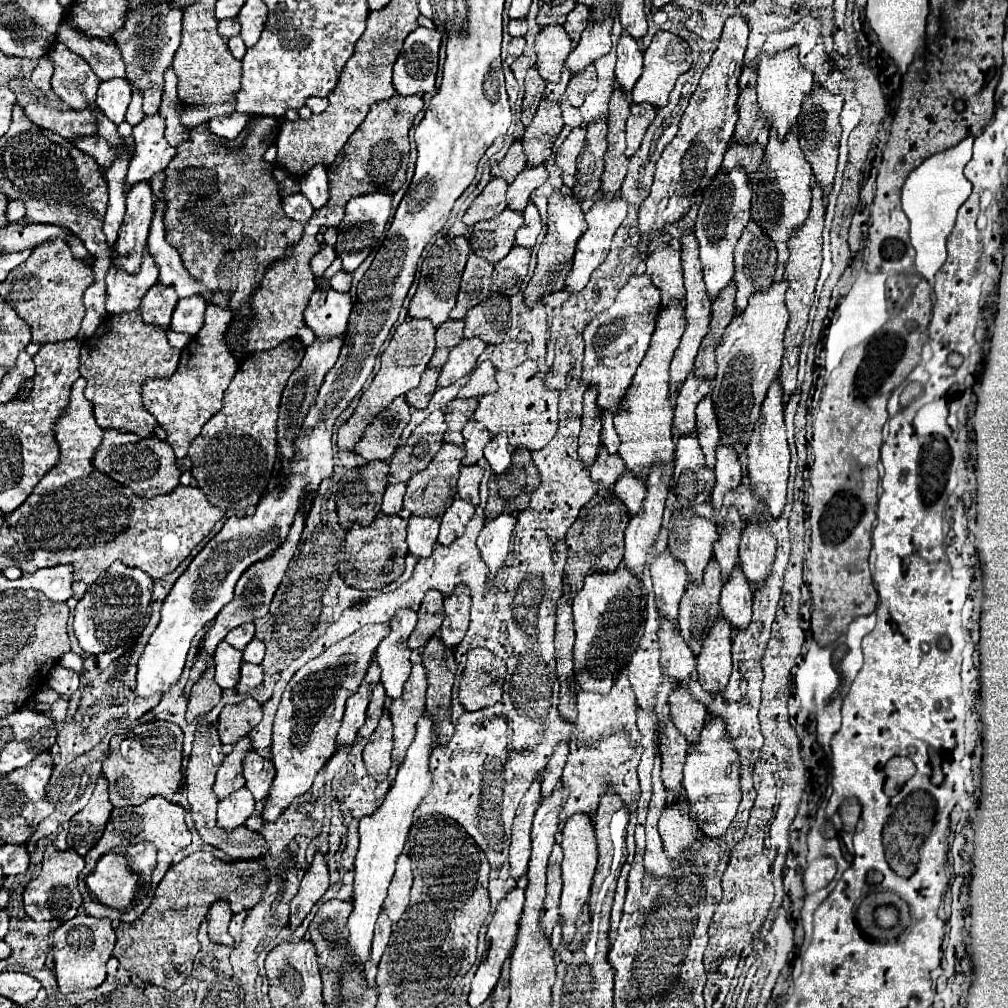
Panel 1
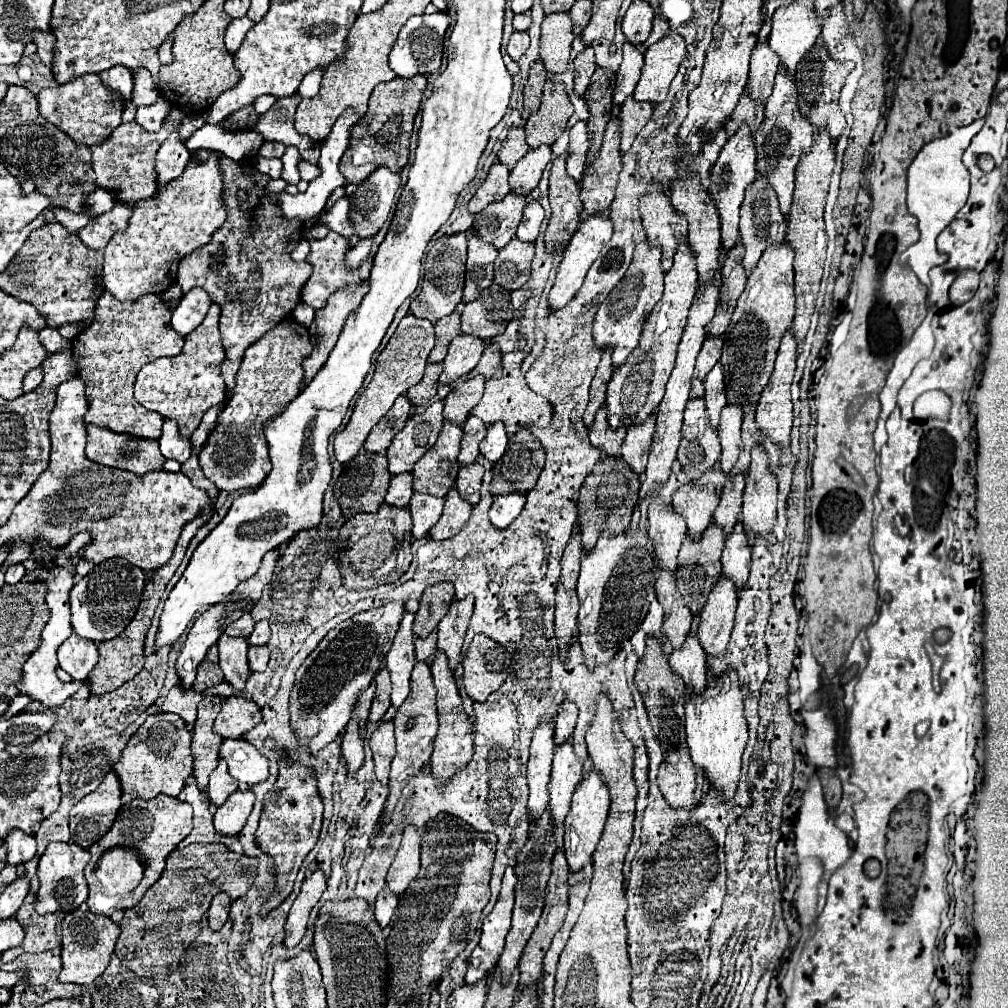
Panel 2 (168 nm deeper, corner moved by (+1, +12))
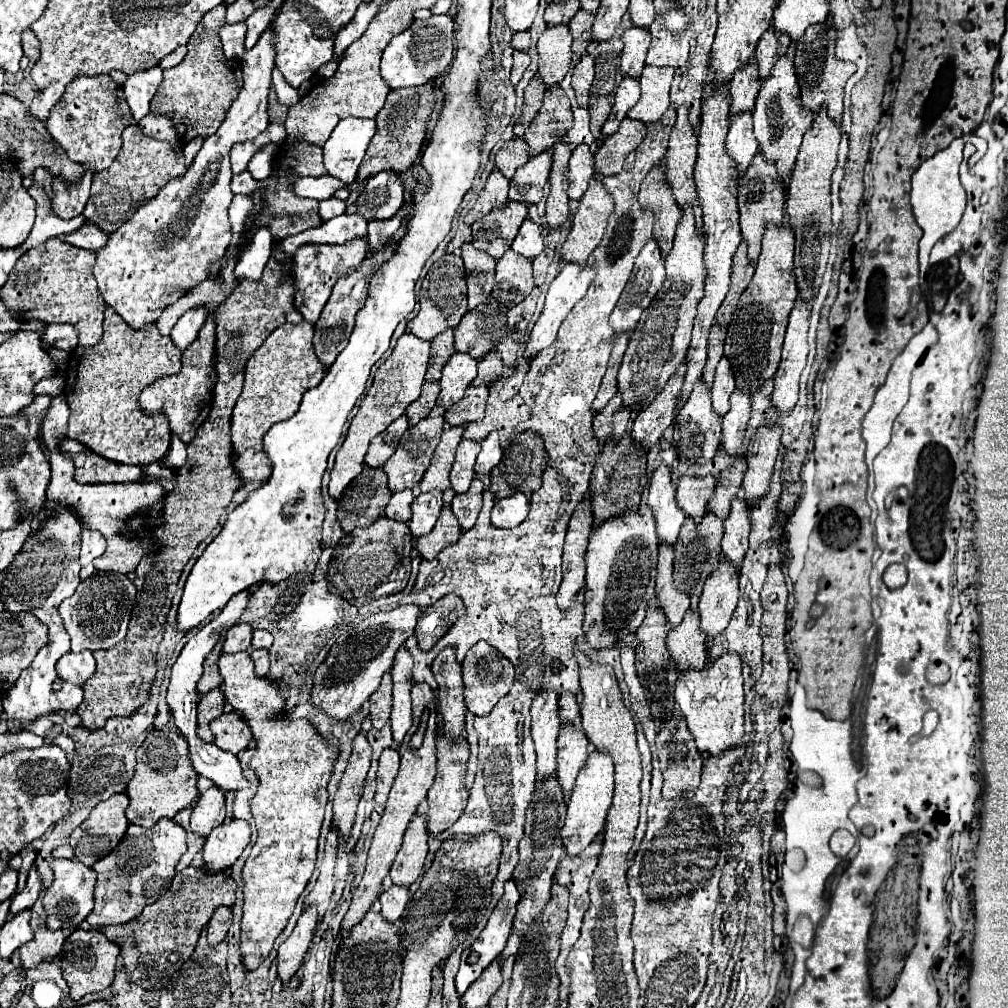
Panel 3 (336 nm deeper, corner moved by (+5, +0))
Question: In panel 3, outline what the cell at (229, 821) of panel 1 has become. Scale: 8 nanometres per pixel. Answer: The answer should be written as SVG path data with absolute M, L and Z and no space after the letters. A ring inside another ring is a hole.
M229 819L215 827L205 841L203 857L209 873L225 871L243 853L251 837L251 827L243 819Z

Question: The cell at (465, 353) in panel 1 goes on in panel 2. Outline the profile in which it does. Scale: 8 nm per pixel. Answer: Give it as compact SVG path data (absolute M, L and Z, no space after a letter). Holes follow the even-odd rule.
M457 335L451 345L449 353L443 361L443 373L439 377L441 385L451 385L459 377L467 375L481 359L481 353L485 349L485 341L473 335Z

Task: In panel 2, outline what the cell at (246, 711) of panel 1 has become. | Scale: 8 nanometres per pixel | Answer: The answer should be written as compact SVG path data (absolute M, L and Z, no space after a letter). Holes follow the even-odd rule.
M229 697L225 699L217 719L215 719L215 733L229 737L229 739L239 739L247 731L251 731L257 723L261 721L261 709L243 697Z

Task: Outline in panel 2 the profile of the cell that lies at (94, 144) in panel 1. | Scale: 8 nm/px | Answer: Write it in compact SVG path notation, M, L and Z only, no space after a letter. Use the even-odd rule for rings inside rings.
M173 109L171 117L173 121L165 123L159 133L147 133L139 123L121 123L107 141L101 145L95 145L91 149L93 153L93 171L97 175L95 185L101 189L113 189L117 193L119 203L137 203L145 197L151 197L157 191L157 173L155 173L155 153L159 151L159 145L169 137L173 131L173 125L181 123L183 111Z

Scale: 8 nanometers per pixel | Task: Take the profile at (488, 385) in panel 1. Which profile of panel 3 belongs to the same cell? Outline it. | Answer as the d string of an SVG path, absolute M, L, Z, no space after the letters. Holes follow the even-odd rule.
M491 351L479 359L479 375L473 379L473 385L491 385L501 377L501 371L503 371L501 353Z

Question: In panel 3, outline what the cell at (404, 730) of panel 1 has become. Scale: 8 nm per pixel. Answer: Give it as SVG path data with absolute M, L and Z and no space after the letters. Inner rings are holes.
M415 683L413 689L411 689L411 699L413 699L413 727L409 729L409 737L417 731L419 727L419 719L421 719L421 713L425 709L429 709L429 723L427 723L427 731L425 731L425 739L423 739L423 745L419 749L411 749L409 747L409 737L403 739L403 743L399 745L399 755L401 755L401 769L393 781L393 787L391 787L391 793L389 793L389 799L387 799L387 805L385 805L385 813L375 829L375 835L373 835L373 843L371 843L371 849L367 853L367 865L365 865L365 871L363 871L363 879L359 883L359 887L355 889L353 893L353 899L351 899L351 907L349 911L345 913L345 919L343 919L343 937L347 935L347 931L351 929L351 925L359 923L363 919L363 915L369 911L369 907L377 901L377 895L381 893L381 883L383 879L387 877L389 873L389 867L401 847L401 837L409 825L409 821L413 819L419 803L427 797L427 791L429 787L433 785L433 779L435 779L435 733L437 733L437 703L435 703L435 695L431 691L431 687L427 683Z

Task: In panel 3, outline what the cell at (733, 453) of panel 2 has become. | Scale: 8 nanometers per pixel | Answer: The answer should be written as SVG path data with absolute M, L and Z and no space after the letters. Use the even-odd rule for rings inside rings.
M733 393L731 395L731 409L723 417L723 437L721 437L721 447L727 455L737 455L743 437L745 437L745 427L749 421L751 413L751 401L745 393Z

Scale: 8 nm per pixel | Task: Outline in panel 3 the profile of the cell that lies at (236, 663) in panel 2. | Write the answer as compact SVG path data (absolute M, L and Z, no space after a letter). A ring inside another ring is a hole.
M221 653L219 657L219 671L223 677L223 695L233 705L237 713L247 719L253 737L255 737L255 757L249 765L253 765L255 773L259 775L259 789L251 799L251 813L257 825L257 843L253 845L245 867L243 867L243 879L245 879L245 905L243 905L243 921L241 921L241 957L245 969L257 969L259 963L269 955L273 949L275 937L283 931L287 925L295 903L299 895L303 893L313 869L315 869L315 857L317 857L317 839L319 829L323 823L323 811L327 803L327 783L333 769L333 761L337 757L337 741L323 741L321 735L311 727L309 721L295 721L285 723L277 719L283 713L283 699L281 691L275 683L267 681L265 677L259 679L253 673L253 661L247 653Z

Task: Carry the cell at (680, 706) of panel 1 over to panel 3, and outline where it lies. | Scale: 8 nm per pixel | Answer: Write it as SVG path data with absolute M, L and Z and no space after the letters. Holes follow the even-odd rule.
M687 611L679 629L669 631L667 651L679 671L703 669L707 665L707 639L699 633L699 613Z

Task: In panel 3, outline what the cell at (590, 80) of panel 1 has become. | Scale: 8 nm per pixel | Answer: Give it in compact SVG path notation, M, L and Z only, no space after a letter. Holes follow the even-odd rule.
M583 55L581 61L573 69L573 81L571 81L579 107L587 107L589 87L591 87L593 75L595 75L595 63L593 63L593 59L589 55Z

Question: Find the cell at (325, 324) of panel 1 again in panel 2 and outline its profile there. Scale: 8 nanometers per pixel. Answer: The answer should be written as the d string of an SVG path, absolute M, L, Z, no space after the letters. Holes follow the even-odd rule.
M329 231L323 239L309 239L309 245L311 245L311 253L307 257L307 263L313 267L313 273L301 289L301 301L315 309L321 309L333 291L341 289L343 285L359 283L361 277L359 277L359 269L351 269L345 265L345 253L351 249L351 245L339 233Z

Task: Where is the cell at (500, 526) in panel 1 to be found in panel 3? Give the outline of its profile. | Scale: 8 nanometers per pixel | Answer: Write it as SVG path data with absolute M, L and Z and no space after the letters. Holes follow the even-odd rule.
M523 493L499 499L491 511L491 525L499 529L513 529L527 517L527 511L529 511L529 501Z

